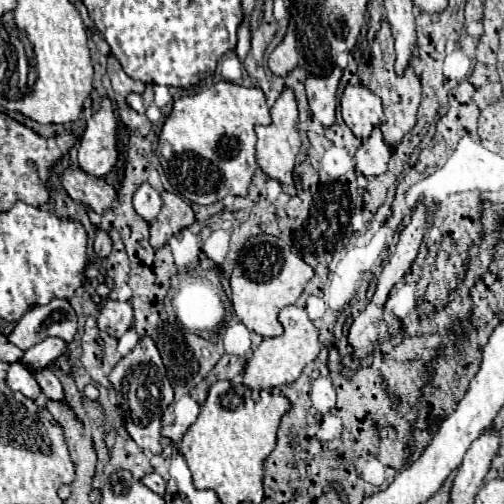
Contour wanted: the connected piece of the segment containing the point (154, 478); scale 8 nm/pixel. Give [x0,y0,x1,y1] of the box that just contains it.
[141,473,165,495]

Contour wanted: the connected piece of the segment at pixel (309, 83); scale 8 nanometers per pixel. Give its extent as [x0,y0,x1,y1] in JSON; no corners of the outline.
[305,69,341,125]

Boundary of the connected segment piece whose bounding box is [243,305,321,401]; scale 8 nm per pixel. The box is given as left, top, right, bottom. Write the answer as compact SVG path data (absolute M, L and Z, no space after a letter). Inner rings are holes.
M295 305L285 307L281 311L281 323L285 327L285 333L281 337L263 339L263 343L255 349L251 361L245 367L243 379L245 379L245 385L251 387L251 397L254 401L259 400L260 392L265 387L279 387L279 385L293 383L301 375L303 367L307 363L311 363L321 351L321 343L317 339L317 329L311 323L311 319L307 317L305 309L299 309Z

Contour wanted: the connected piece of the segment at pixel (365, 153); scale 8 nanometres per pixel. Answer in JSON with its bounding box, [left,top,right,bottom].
[355,127,391,177]

